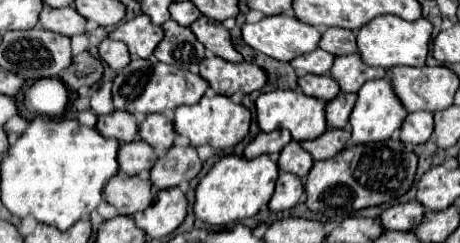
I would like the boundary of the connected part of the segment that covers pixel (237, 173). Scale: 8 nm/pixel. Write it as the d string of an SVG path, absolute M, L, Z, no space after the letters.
M261 154L259 158L243 158L243 156L223 156L199 182L197 200L195 200L195 216L207 222L209 226L231 226L243 218L255 216L261 206L271 200L275 180L279 176L279 166L269 154Z

